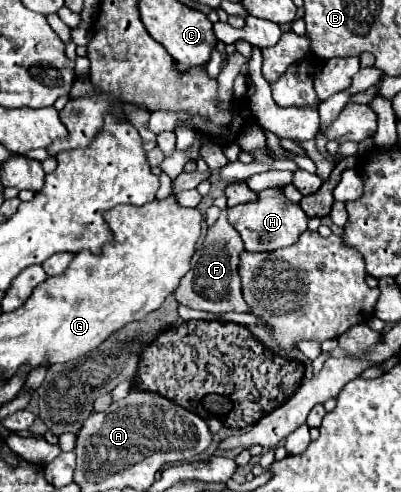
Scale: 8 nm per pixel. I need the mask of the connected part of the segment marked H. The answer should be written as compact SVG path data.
M271 188L271 190L263 190L259 192L259 200L257 202L249 202L249 204L239 204L227 210L227 220L229 224L239 232L245 250L251 252L263 252L263 250L277 250L283 246L291 246L297 242L297 238L307 230L307 214L301 210L299 204L289 202L279 188Z

